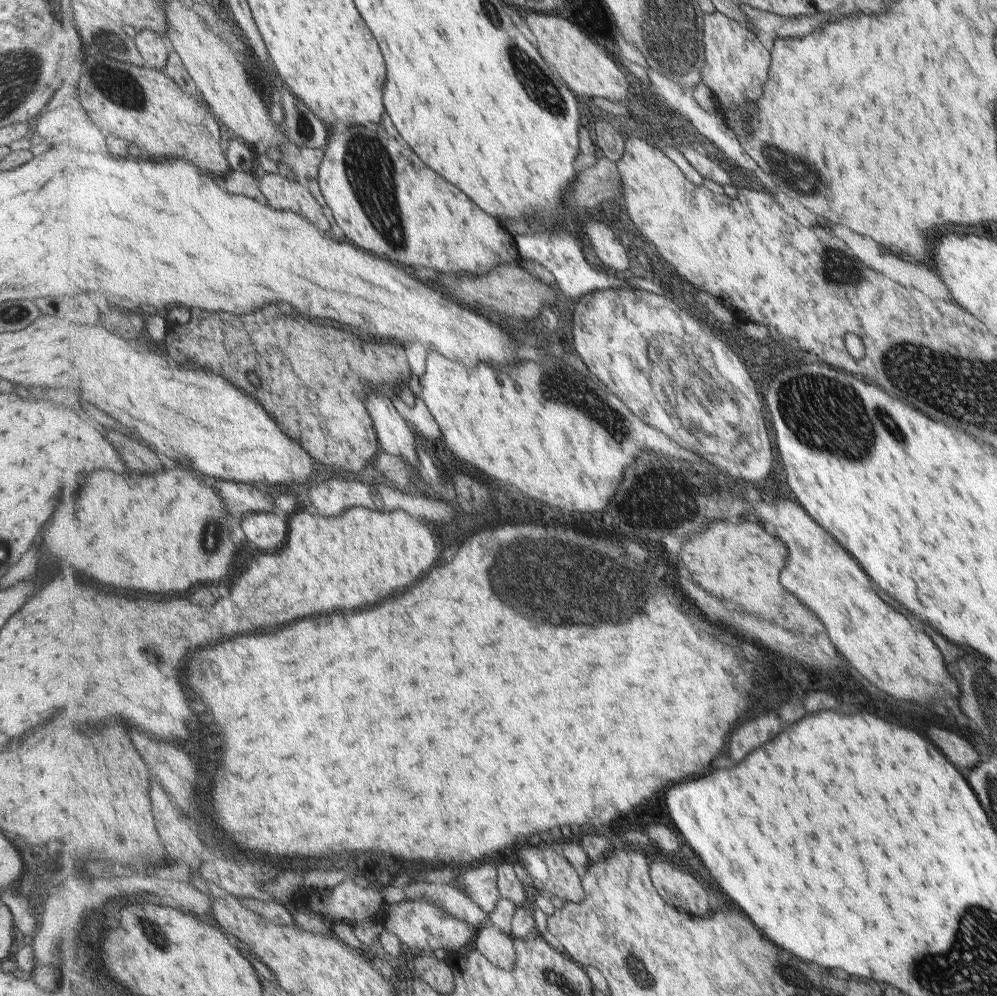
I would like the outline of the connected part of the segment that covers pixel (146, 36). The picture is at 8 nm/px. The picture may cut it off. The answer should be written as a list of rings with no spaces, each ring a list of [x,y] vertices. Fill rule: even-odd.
[[[145,29],[137,32],[134,41],[146,64],[165,72],[172,49],[166,36]]]

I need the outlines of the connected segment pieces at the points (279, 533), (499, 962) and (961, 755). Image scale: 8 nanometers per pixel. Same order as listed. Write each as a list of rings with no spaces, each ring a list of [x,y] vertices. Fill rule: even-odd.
[[[249,513],[241,522],[241,528],[260,552],[277,551],[289,539],[290,524],[287,515]]]
[[[488,920],[478,931],[474,948],[499,969],[513,971],[517,965],[517,958],[511,958],[511,952],[505,952],[505,942],[499,942],[499,929]]]
[[[929,726],[927,728],[929,740],[941,750],[941,754],[955,766],[955,768],[963,768],[963,772],[967,772],[977,762],[977,754],[975,750],[957,734],[951,734],[949,730],[937,728],[937,726]]]

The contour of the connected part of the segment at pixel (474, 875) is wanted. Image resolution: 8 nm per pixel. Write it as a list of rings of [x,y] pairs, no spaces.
[[[480,864],[474,868],[461,868],[453,883],[486,913],[493,912],[503,898],[498,885],[498,866]]]

